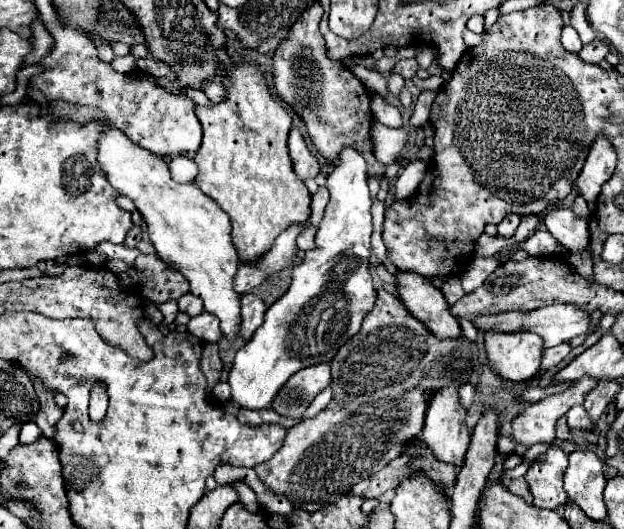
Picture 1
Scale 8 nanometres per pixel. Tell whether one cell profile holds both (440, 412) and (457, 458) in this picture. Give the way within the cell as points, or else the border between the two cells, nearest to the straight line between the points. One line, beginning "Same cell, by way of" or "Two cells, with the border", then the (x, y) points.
Same cell, by way of (438, 427), (458, 454)

